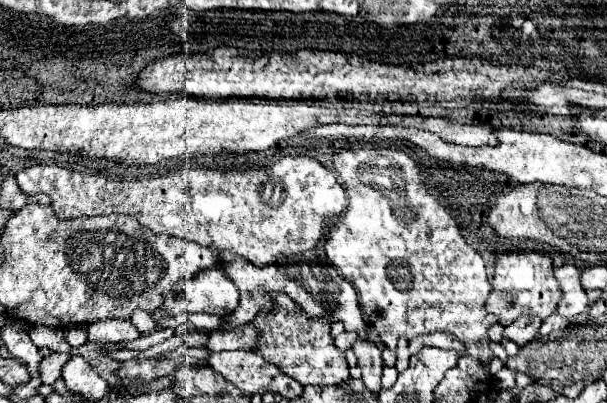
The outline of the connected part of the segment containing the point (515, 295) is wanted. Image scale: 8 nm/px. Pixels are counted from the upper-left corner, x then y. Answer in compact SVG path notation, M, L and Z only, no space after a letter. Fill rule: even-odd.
M513 252L497 256L489 310L497 316L499 324L511 324L519 316L537 316L545 320L557 310L559 298L561 290L553 278L553 262L549 256L541 256L539 252Z

